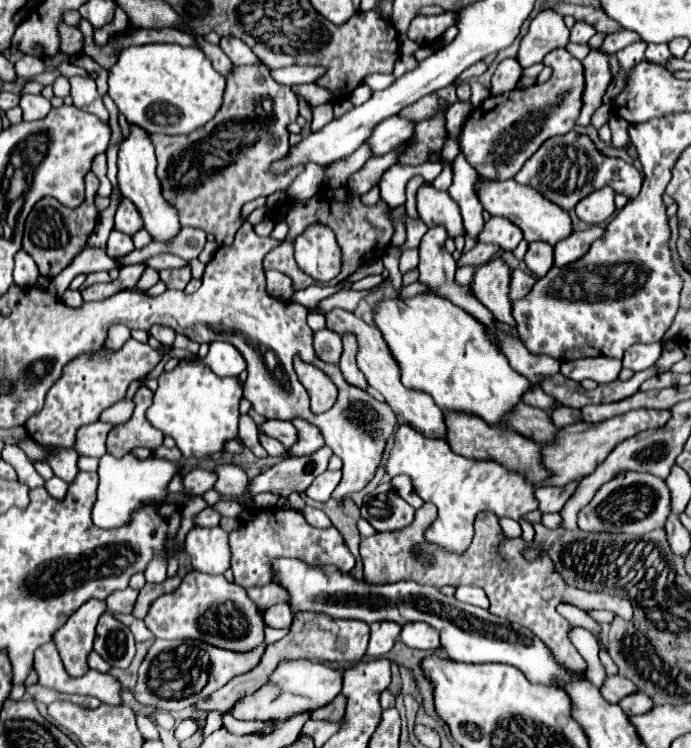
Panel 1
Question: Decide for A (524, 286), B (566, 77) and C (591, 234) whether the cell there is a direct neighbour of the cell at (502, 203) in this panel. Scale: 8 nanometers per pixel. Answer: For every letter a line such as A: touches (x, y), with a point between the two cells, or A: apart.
A: apart
B: touches (495, 179)
C: touches (563, 238)

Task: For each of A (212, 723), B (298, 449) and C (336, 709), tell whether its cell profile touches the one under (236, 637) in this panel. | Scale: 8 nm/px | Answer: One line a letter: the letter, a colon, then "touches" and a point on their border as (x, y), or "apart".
A: apart
B: apart
C: apart

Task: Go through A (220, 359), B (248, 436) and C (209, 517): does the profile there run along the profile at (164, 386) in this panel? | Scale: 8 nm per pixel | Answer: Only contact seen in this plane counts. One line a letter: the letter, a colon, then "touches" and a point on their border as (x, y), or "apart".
A: touches (216, 373)
B: touches (238, 430)
C: apart

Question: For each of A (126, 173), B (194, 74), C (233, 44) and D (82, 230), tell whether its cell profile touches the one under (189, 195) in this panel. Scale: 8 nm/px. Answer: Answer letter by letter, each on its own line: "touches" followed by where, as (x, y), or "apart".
A: touches (160, 181)
B: touches (197, 128)
C: touches (247, 64)
D: apart

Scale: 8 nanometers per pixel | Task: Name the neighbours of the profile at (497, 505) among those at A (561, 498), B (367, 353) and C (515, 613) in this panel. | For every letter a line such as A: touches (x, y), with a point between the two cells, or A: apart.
A: touches (536, 498)
B: touches (421, 432)
C: touches (471, 529)

